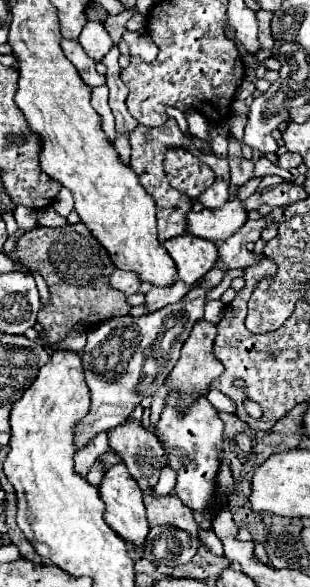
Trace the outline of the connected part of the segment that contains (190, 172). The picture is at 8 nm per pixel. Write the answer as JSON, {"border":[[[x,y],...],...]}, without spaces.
{"border":[[[169,148],[163,164],[169,184],[189,198],[201,196],[215,182],[213,170],[197,156],[193,156],[187,148]]]}

